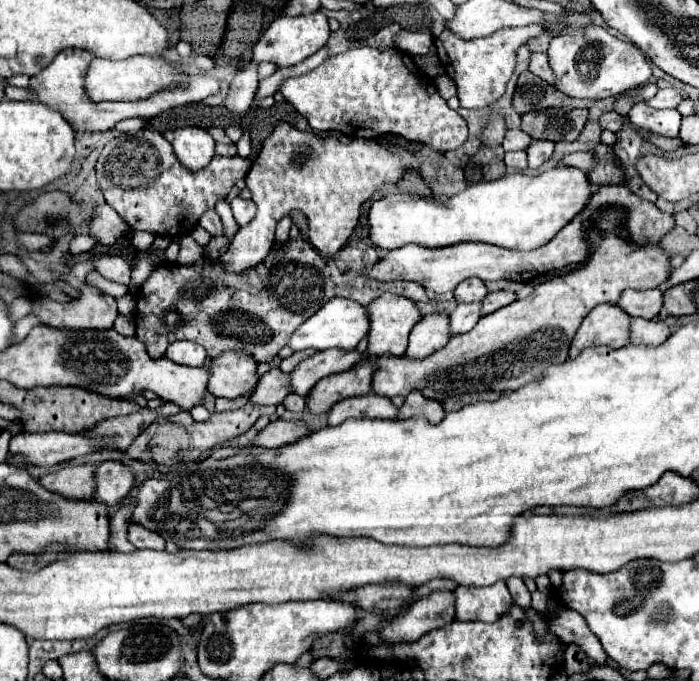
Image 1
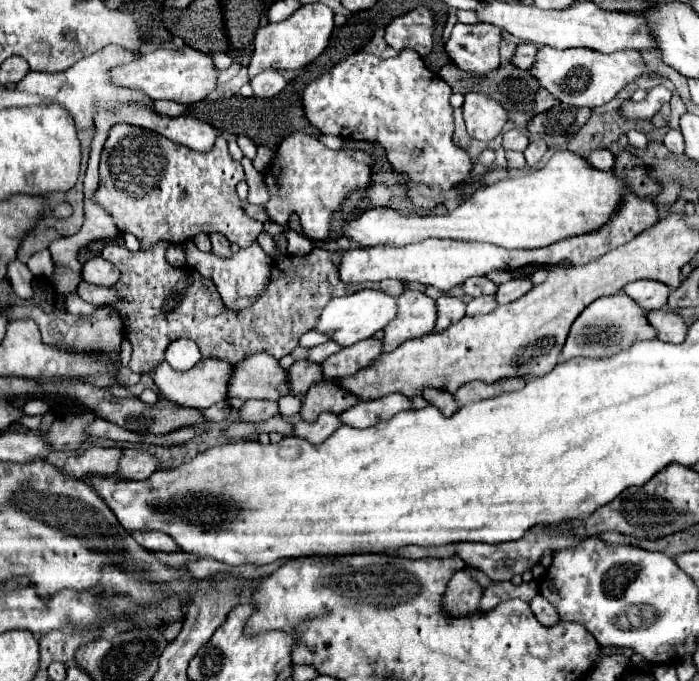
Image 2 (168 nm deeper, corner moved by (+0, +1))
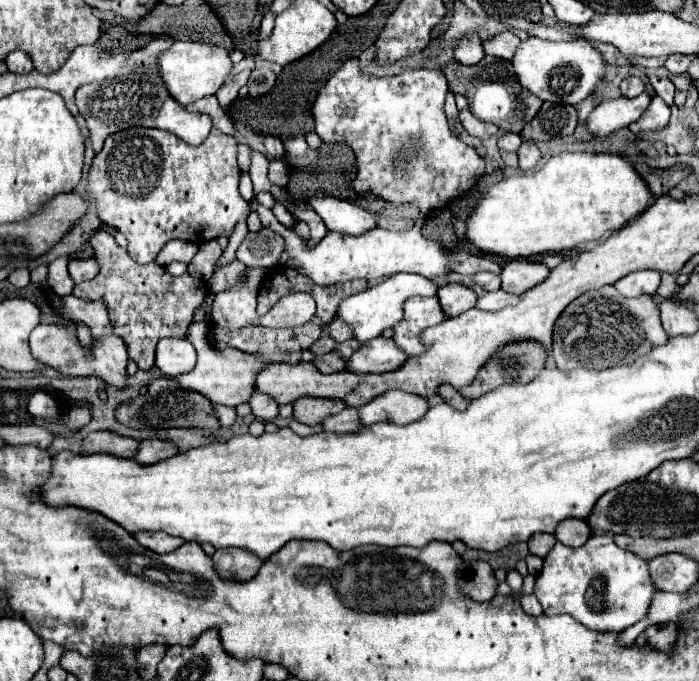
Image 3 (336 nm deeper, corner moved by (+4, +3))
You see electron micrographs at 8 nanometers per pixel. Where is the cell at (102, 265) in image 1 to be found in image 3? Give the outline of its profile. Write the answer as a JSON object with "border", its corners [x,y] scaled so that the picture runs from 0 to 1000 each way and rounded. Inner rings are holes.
{"border":[[[123,379],[123,382],[100,382],[97,396],[100,396],[103,411],[112,417],[112,414],[132,411],[134,405],[140,405],[143,391],[140,391],[137,379]]]}

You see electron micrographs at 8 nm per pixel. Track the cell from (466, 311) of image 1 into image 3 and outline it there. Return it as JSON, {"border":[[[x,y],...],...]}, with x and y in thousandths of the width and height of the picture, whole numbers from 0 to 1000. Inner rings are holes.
{"border":[[[710,426],[710,429],[695,429],[695,432],[684,435],[681,452],[695,455],[695,458],[710,458],[710,455],[718,455],[718,452],[724,452],[730,446],[738,446],[741,441],[744,441],[744,435],[730,435],[727,429]]]}

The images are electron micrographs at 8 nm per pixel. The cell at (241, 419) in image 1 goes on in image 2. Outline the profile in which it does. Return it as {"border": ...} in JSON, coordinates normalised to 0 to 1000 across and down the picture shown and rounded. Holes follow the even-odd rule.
{"border":[[[355,587],[343,602],[346,620],[378,620],[398,608],[398,593],[389,587]]]}

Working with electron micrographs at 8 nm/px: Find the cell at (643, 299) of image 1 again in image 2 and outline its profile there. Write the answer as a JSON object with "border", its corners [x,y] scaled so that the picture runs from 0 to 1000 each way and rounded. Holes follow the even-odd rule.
{"border":[[[910,411],[901,414],[893,429],[907,438],[921,455],[936,455],[936,452],[947,452],[956,441],[959,423],[953,423],[947,414],[936,414],[936,411]]]}

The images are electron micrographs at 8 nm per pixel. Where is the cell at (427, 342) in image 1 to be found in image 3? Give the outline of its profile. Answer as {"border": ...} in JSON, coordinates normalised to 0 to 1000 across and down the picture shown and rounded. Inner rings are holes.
{"border":[[[638,417],[627,426],[629,449],[638,461],[638,467],[649,467],[672,452],[681,449],[681,432],[658,417]]]}

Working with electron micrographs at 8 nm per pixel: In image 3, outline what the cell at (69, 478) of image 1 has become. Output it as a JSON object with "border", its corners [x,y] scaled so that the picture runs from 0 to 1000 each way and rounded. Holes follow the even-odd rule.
{"border":[[[132,634],[120,643],[114,667],[157,667],[169,673],[189,673],[197,658],[197,646],[169,640],[160,634]]]}

